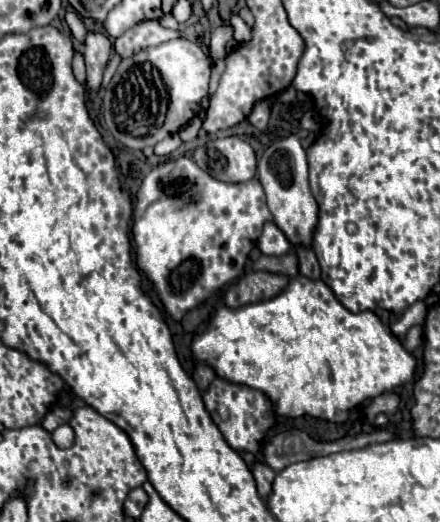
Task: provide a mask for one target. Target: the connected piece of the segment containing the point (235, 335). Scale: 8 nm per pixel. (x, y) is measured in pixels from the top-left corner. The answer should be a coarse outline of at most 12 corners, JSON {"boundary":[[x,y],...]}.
{"boundary":[[322,279],[218,309],[192,353],[334,423],[414,355]]}

